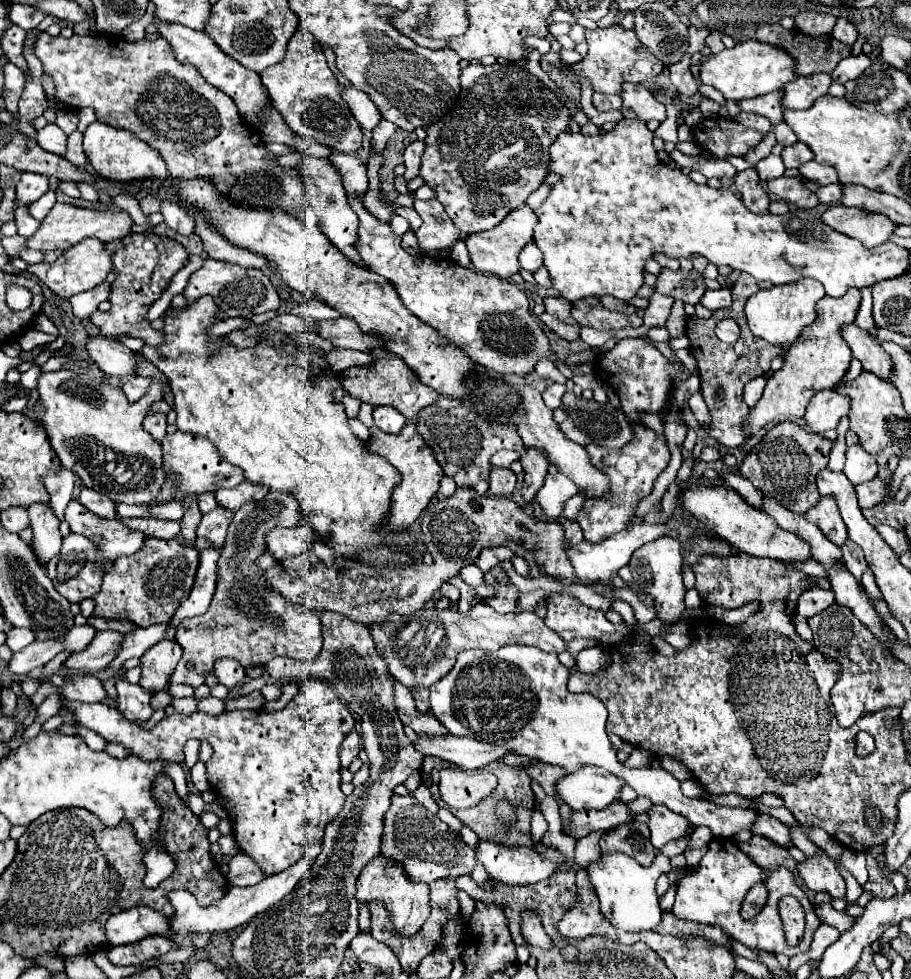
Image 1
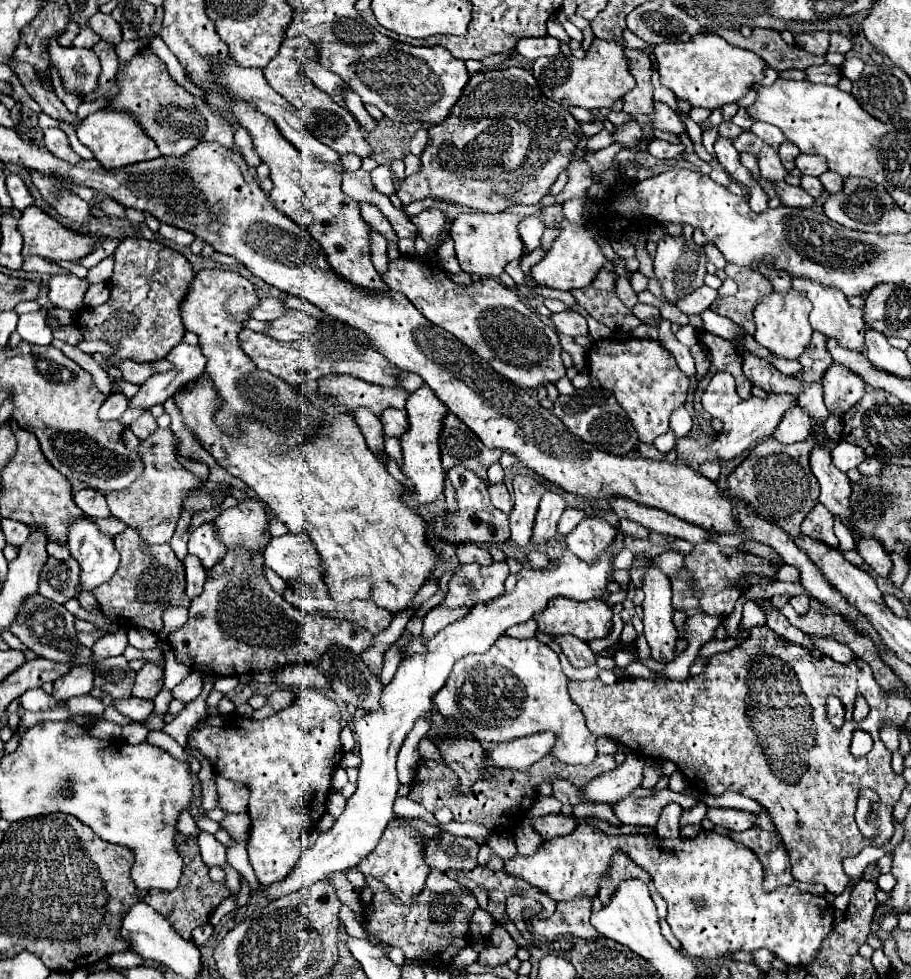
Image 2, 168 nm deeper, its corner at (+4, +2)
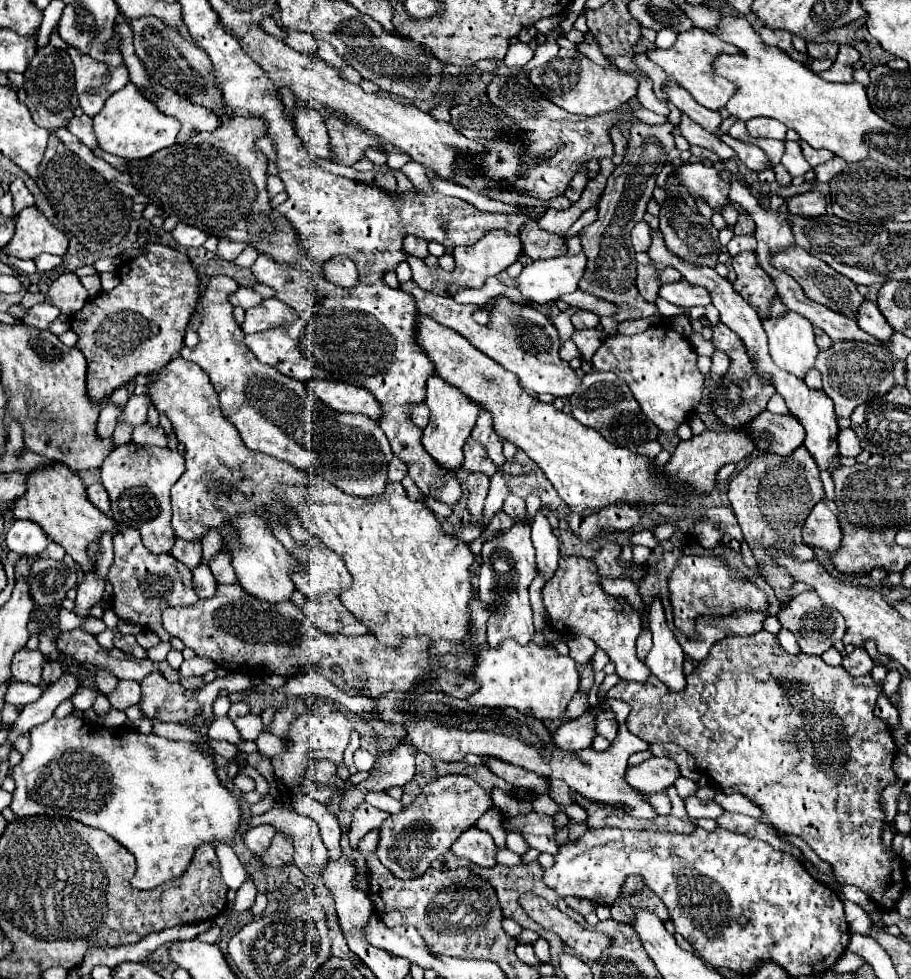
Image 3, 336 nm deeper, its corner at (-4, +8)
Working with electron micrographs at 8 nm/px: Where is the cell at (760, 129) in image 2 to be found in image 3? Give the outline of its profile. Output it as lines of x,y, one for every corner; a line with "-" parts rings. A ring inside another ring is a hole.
753,118
747,122
747,132
753,138
777,138
785,140
787,126
773,118

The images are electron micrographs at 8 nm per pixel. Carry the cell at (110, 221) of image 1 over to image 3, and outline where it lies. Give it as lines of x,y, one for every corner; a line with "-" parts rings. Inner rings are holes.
29,206
17,216
15,234
3,250
13,258
35,258
43,252
63,256
67,252
67,236
51,226
35,206

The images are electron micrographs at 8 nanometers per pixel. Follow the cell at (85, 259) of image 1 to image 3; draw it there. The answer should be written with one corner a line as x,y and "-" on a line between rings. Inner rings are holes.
63,274
63,276
59,276
49,286
47,294
49,294
51,302
65,316
73,316
75,312
79,312
83,308
83,304
87,302
87,298
89,298
87,290
81,286
81,282
79,282
79,278
75,274

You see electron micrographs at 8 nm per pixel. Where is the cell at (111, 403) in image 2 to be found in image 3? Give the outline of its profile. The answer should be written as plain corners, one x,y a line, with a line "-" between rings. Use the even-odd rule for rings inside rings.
111,402
101,408
99,420
97,420
97,436
99,438
111,438
113,436
113,430
117,426
117,416
119,414
121,414
121,408
117,408

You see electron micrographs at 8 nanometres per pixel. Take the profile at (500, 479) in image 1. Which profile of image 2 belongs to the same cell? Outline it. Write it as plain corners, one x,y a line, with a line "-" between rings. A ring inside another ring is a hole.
489,484
487,490
489,490
489,496
491,496
493,506
509,514
511,508
513,508
513,504
511,504
511,496
509,496
505,484

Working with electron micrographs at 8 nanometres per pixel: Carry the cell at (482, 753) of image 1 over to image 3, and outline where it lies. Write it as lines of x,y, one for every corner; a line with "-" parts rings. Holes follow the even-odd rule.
585,712
583,716
561,724
555,732
553,732
553,740
559,748
563,750
581,750
581,748
589,748
593,738
597,736
597,728
593,722
593,716
589,712

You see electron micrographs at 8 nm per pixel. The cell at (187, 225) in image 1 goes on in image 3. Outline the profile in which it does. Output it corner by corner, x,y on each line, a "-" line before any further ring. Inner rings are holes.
179,224
179,226
173,230
173,238
175,238
177,244
181,244
181,246
199,248
199,246
203,246
203,242
207,240
207,234
205,234
203,230
197,230
197,226

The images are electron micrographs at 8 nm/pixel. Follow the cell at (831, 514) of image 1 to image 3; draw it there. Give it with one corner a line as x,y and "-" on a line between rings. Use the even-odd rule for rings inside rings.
819,502
805,520
801,528
801,538
809,546
821,548
825,552
835,552
841,546
841,530
837,516
823,502

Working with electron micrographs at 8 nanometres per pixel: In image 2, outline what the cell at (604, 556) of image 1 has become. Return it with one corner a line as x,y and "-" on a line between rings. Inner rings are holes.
611,546
601,554
601,560
597,560
597,564
585,564
583,560
577,560
577,556
569,552
569,548
561,548
561,552
551,560
553,568
543,568
543,570
523,568
519,574
509,574
509,578
505,580
505,592
501,596
475,604
465,618
443,628
433,640
429,640
427,644
429,650
425,654
405,658
399,664
395,678
385,686
381,694
381,708
353,722
353,730
359,740
361,766
359,766
357,790
347,800
343,814
335,820
333,828
327,834
321,834
311,848
303,850
301,858
293,866
293,872
289,872
285,880
273,884
257,884
257,888
251,890
249,896
263,896
263,898
277,900
309,884
315,884
317,880
323,880
333,872
353,868
367,854
371,854
383,830
393,818
393,802
397,798
397,786
399,786
395,760
401,742
413,728
415,720
433,708
431,698
447,682
453,664
471,652
489,650
493,642
501,634
505,634
507,628
527,622
537,612
543,612
545,604
553,596
569,596
573,600
603,598
609,592
607,584
615,582
613,560
615,554
611,554

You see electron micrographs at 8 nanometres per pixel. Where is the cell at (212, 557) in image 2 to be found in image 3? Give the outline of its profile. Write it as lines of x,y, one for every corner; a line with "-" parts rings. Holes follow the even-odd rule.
219,552
211,564
209,564
217,584
237,584
237,576
235,576
235,570
233,570
233,564
231,564
231,556
225,554
225,552

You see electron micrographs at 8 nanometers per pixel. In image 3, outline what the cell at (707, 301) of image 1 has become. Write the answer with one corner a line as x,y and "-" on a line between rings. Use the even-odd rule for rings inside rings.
685,280
679,282
671,282
671,284
663,284
659,288
659,296
675,306
683,306
683,308
691,308
691,306
707,306
711,304
709,292
701,286
693,286

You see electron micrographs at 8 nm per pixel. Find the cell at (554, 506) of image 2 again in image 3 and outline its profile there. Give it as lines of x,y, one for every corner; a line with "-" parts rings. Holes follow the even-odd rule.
537,512
535,520
531,522
531,540
537,550
537,572
541,572
547,582
557,570
559,538
553,536
551,524
541,512

